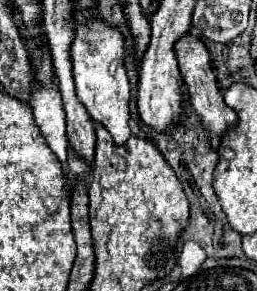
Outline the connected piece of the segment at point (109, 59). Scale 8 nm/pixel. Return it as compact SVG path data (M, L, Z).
M96 17L92 23L78 25L74 23L76 39L70 45L70 57L74 67L76 95L86 107L90 119L108 129L114 139L114 145L124 145L130 133L130 83L124 67L124 37L118 29L110 27L106 21Z

